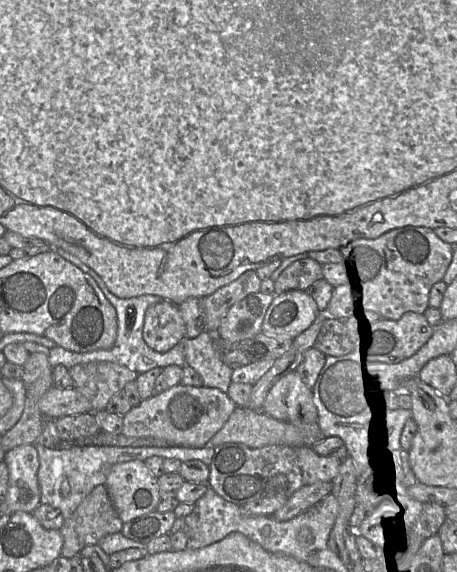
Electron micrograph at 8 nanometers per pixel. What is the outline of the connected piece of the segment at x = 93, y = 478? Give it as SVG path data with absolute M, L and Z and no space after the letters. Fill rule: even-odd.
M35 444L39 456L38 482L40 486L41 502L59 509L64 519L69 518L81 501L97 486L105 485L107 476L114 464L133 460L145 461L152 456L163 459L178 459L180 461L200 460L210 465L214 447L206 445L201 448L186 448L178 446L168 447L131 447L131 446L98 446L74 445L70 448L47 448ZM67 480L70 485L70 494L61 494L61 484Z

